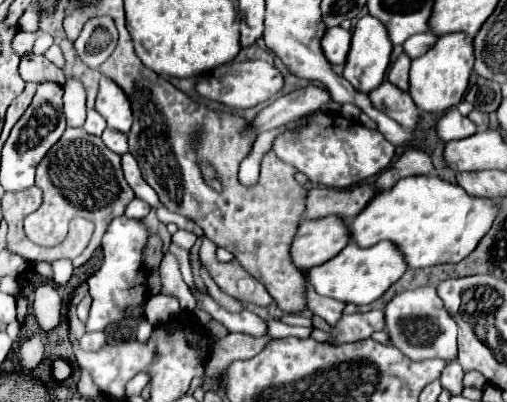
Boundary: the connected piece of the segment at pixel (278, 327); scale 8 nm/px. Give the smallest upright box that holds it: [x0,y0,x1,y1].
[266,319,310,337]

